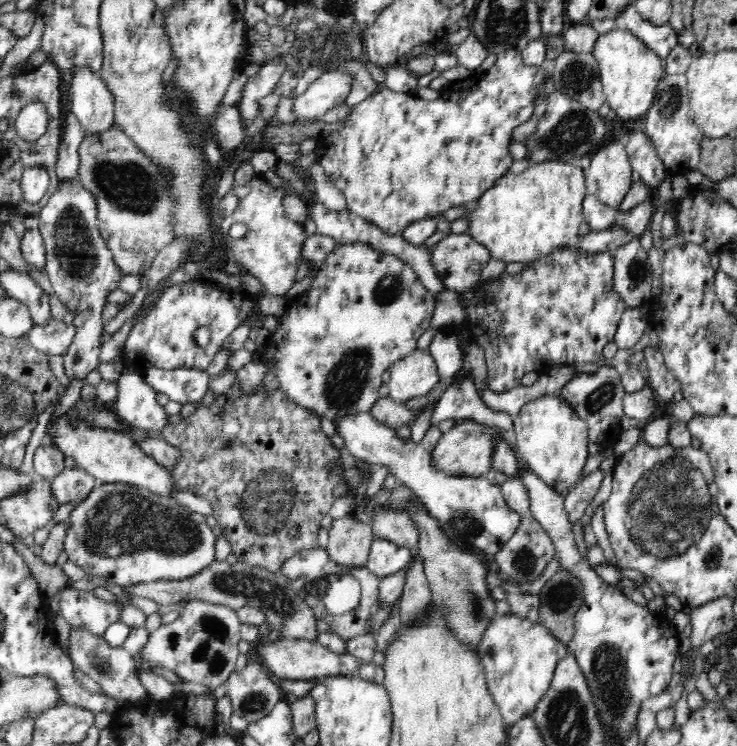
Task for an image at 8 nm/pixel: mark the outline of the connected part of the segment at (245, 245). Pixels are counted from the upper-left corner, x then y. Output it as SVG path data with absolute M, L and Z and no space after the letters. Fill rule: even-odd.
M256 176L249 184L250 192L239 198L232 214L219 219L220 233L224 236L231 259L241 266L243 272L256 276L262 282L265 295L287 296L296 282L294 276L302 263L303 242L307 239L303 225L284 215L282 198L292 189L284 186L273 188L261 176ZM236 222L246 226L246 233L238 239L228 235L230 226Z

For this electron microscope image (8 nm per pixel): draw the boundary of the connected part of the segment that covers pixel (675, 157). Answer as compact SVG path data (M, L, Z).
M665 74L660 80L652 104L645 114L644 130L658 157L662 159L668 173L684 176L688 170L697 168L701 143L706 137L692 118L689 107L688 80L682 74Z

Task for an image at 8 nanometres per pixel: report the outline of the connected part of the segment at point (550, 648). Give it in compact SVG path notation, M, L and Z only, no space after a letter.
M509 614L494 617L476 651L483 664L488 690L509 728L536 710L536 704L550 686L556 664L568 655L567 645L556 639L542 624Z

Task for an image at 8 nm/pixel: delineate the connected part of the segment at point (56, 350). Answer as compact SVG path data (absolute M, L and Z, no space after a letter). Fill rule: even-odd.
M51 319L44 324L33 324L26 336L32 346L41 353L65 355L72 337L76 334L76 327L64 323L63 320Z

